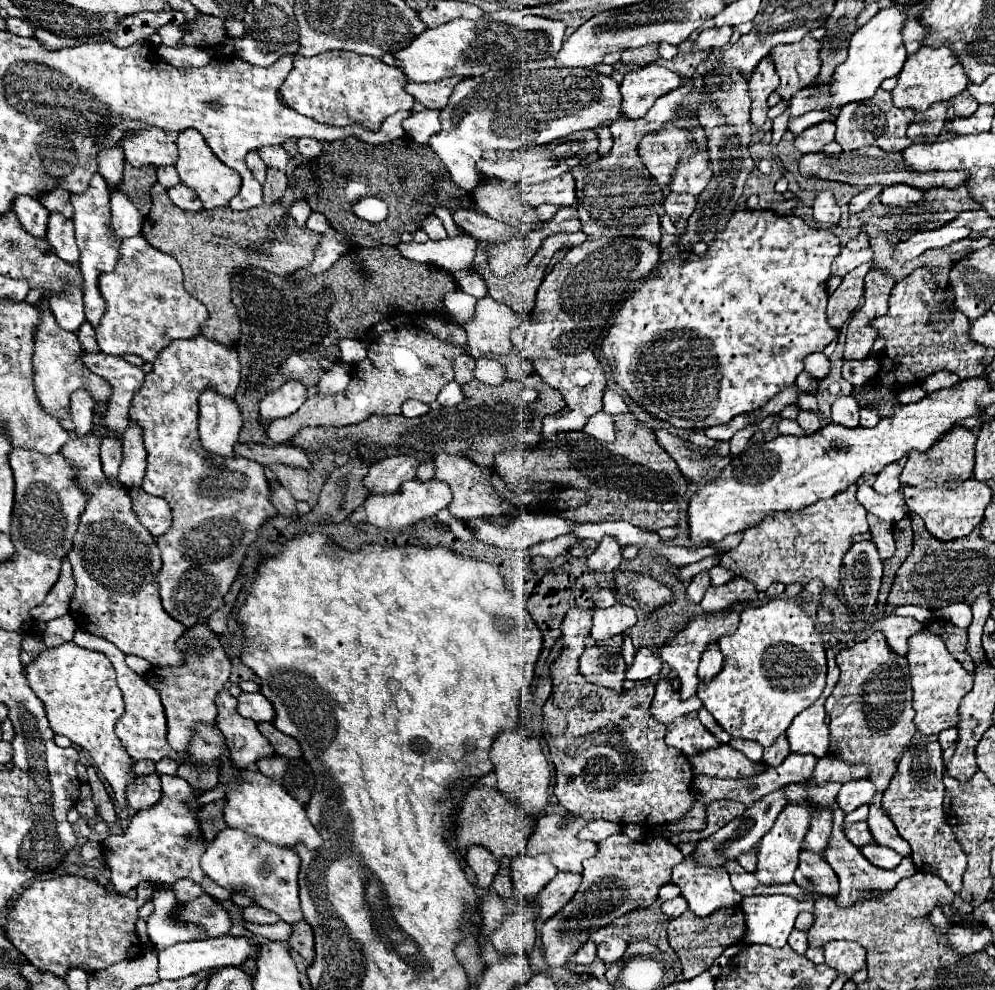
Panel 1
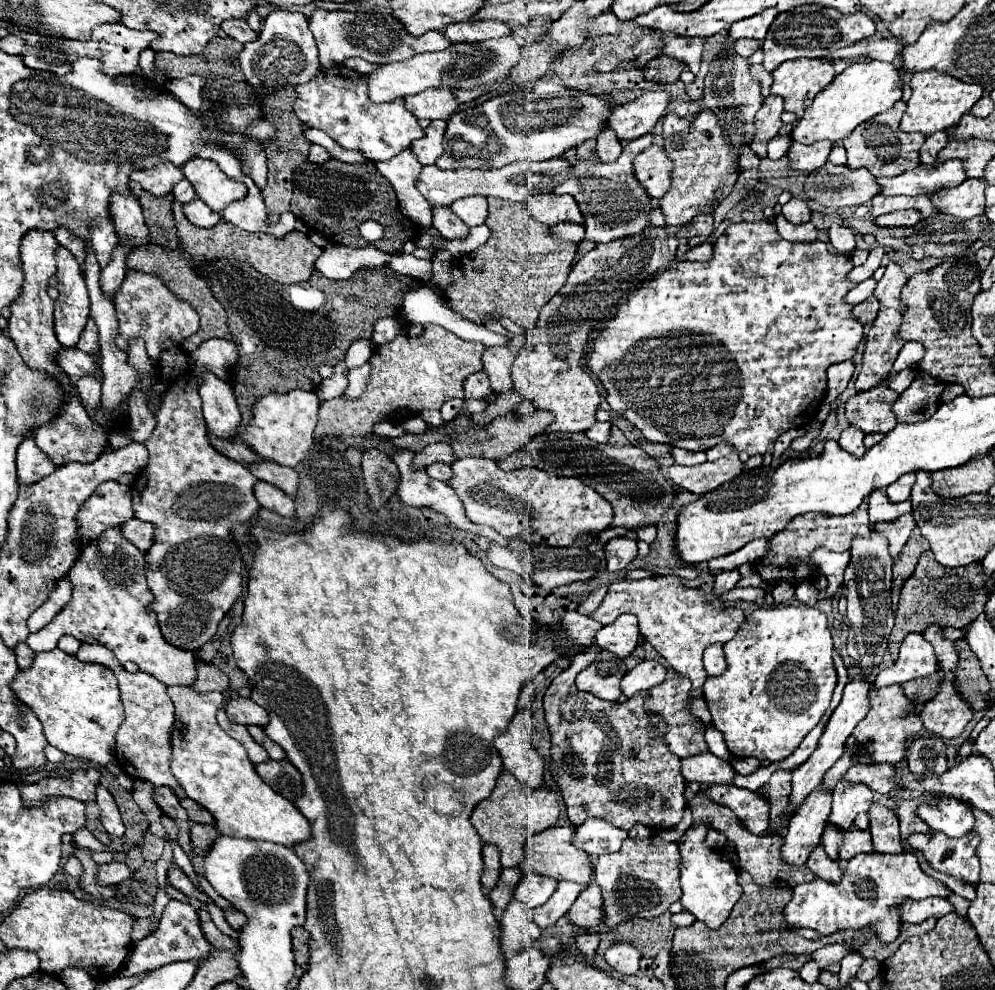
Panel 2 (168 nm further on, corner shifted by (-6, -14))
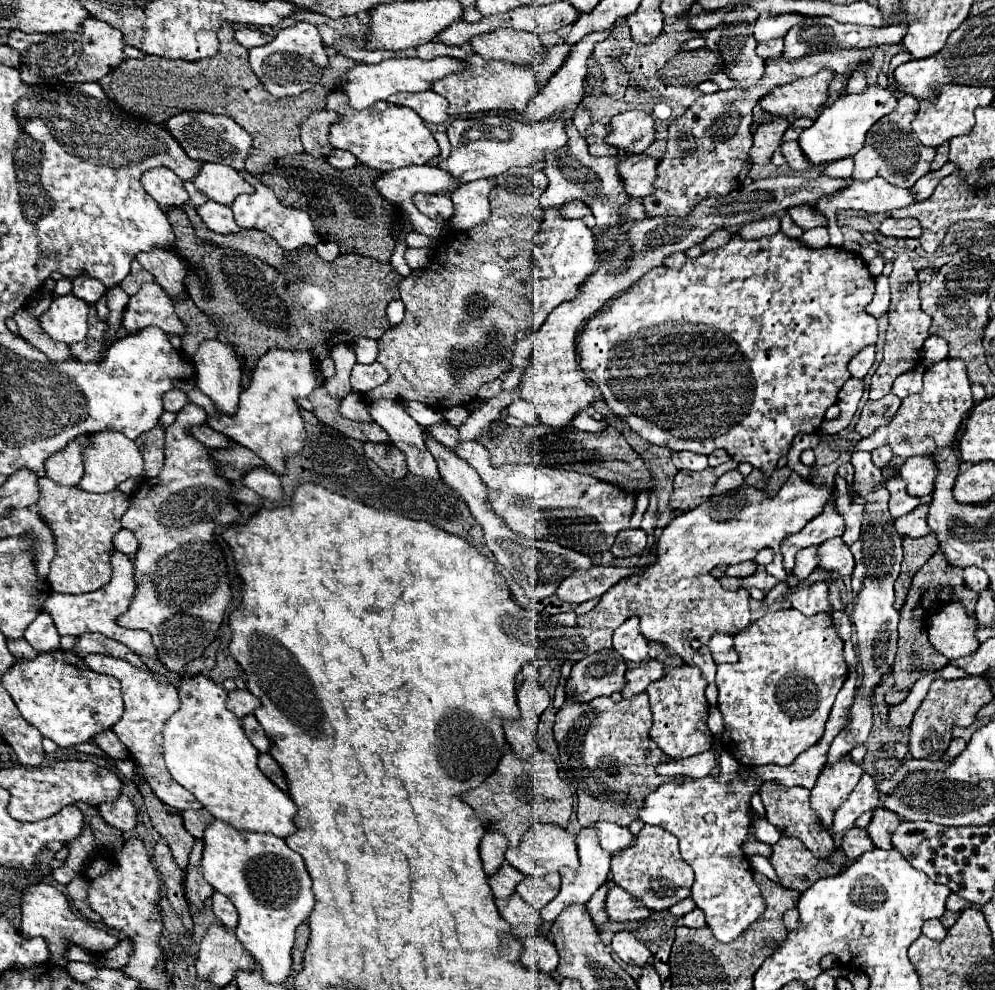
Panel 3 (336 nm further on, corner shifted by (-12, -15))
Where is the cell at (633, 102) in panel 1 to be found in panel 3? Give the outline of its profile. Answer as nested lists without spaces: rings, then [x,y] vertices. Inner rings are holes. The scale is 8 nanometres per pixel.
[[[627,110],[611,118],[605,142],[617,146],[627,154],[643,152],[655,140],[655,122],[651,114]]]

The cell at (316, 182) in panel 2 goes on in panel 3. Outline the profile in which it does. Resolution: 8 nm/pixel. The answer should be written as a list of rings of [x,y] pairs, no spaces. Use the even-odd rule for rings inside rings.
[[[299,154],[281,158],[277,168],[263,176],[263,184],[275,190],[283,206],[307,206],[307,214],[311,216],[321,240],[335,242],[341,254],[357,252],[379,262],[389,262],[395,250],[395,226],[403,224],[403,210],[381,196],[375,188],[377,176],[381,176],[381,172],[365,164],[357,164],[349,170],[337,170],[327,164],[325,158]]]

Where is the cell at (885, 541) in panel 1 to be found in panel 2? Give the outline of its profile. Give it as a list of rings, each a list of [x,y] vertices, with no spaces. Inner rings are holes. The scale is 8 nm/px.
[[[903,515],[899,519],[891,521],[891,523],[875,523],[873,527],[887,537],[887,541],[889,541],[889,553],[893,555],[893,559],[897,559],[899,551],[903,549],[903,545],[909,539],[911,529],[915,527],[915,519],[913,519],[913,515]]]

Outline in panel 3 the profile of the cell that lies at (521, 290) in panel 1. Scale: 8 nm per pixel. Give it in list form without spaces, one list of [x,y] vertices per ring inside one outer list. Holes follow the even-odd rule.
[[[493,188],[489,194],[491,216],[485,224],[467,232],[453,232],[445,236],[449,248],[437,248],[433,260],[421,276],[411,274],[401,282],[401,300],[405,304],[405,318],[399,326],[387,330],[379,338],[377,362],[389,372],[389,380],[369,392],[367,400],[417,400],[431,408],[445,410],[451,406],[467,406],[475,400],[481,384],[501,378],[509,372],[511,346],[517,332],[529,332],[531,316],[537,312],[539,270],[533,264],[533,244],[543,224],[543,208],[533,194],[505,192]]]

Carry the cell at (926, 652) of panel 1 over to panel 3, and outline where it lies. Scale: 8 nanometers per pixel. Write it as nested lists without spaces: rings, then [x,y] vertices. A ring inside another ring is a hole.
[[[949,602],[935,612],[927,628],[931,646],[949,660],[967,656],[979,648],[975,630],[977,620],[967,616],[965,608],[961,608],[957,602]]]

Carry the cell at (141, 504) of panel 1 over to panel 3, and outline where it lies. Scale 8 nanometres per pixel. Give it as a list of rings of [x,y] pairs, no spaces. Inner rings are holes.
[[[119,530],[115,536],[113,536],[113,546],[119,550],[119,552],[123,552],[123,554],[127,554],[127,556],[133,556],[137,550],[139,550],[139,540],[137,540],[137,536],[131,532],[131,530]]]

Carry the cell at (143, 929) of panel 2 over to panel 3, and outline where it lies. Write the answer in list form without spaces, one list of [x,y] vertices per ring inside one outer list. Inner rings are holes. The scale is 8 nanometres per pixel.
[[[123,938],[113,950],[109,950],[105,956],[95,958],[95,964],[99,968],[123,968],[129,960],[129,956],[133,954],[133,942]]]

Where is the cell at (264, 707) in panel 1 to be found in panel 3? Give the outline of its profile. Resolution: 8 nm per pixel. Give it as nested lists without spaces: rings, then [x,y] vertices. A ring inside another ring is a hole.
[[[235,690],[235,692],[229,692],[227,708],[229,708],[237,718],[245,718],[245,716],[253,714],[253,710],[259,708],[259,706],[261,706],[259,698],[255,698],[249,690]]]

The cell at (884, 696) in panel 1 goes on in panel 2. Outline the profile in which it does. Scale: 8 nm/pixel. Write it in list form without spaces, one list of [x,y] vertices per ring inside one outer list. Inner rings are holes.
[[[891,685],[891,687],[883,687],[877,689],[871,687],[869,691],[871,697],[871,711],[867,713],[867,717],[855,727],[853,737],[863,745],[863,747],[871,747],[875,749],[873,761],[877,763],[893,763],[897,765],[899,761],[905,759],[907,755],[907,743],[919,735],[919,731],[923,729],[923,723],[917,715],[907,715],[905,709],[909,707],[909,699],[903,695],[901,685]]]

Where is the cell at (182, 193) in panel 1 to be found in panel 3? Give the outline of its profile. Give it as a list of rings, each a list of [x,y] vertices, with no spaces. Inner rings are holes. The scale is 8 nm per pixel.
[[[213,200],[197,206],[197,214],[205,222],[205,226],[209,230],[213,230],[213,232],[227,234],[227,232],[239,232],[241,230],[241,228],[237,228],[237,224],[233,220],[231,208],[229,206],[223,206],[223,204],[217,204]]]

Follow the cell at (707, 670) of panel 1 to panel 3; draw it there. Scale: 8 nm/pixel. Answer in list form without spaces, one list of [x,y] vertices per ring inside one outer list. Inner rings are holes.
[[[715,634],[709,642],[709,648],[711,648],[715,664],[735,664],[739,660],[737,652],[733,648],[733,636],[731,634]]]

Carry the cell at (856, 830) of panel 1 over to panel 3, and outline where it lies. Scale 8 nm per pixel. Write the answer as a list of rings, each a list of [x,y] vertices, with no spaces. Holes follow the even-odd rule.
[[[851,828],[843,838],[841,838],[841,850],[845,852],[845,856],[853,862],[857,860],[863,852],[869,852],[873,850],[873,842],[867,834],[867,830],[861,830],[861,828]]]

